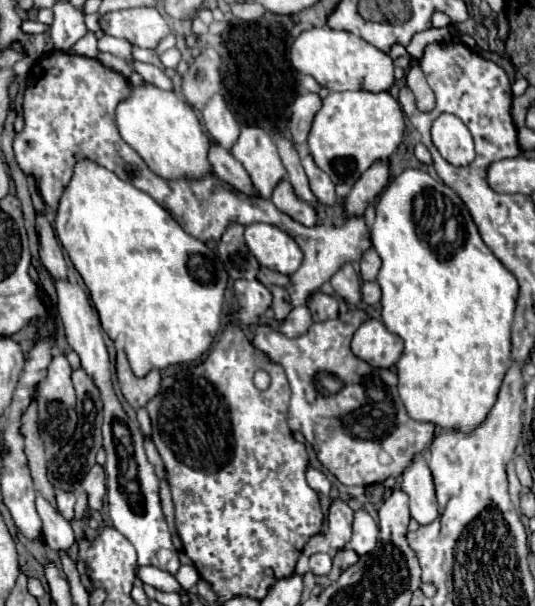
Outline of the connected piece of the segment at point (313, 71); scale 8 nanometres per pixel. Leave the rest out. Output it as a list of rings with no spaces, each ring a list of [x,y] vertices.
[[[312,28],[302,32],[292,44],[292,64],[300,74],[310,74],[320,86],[328,90],[368,90],[368,92],[388,92],[394,84],[394,62],[392,58],[370,46],[366,40],[332,28]]]

